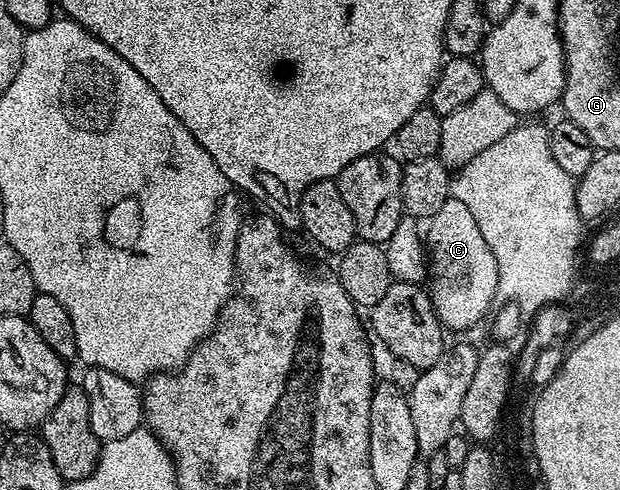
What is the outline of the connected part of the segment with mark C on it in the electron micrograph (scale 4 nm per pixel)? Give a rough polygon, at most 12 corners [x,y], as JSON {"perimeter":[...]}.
{"perimeter":[[454,197],[428,220],[429,294],[444,330],[497,297],[493,253]]}

